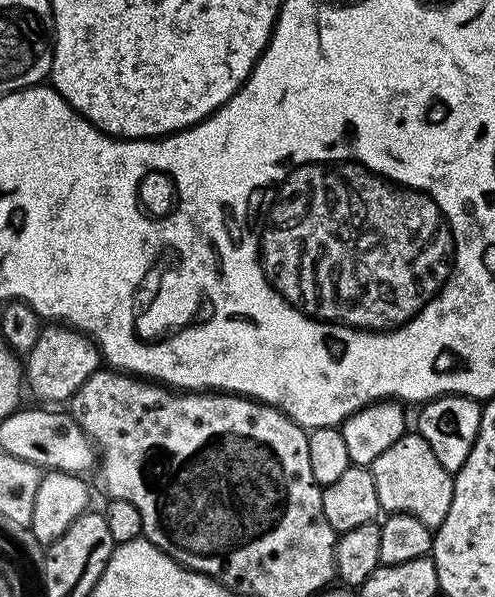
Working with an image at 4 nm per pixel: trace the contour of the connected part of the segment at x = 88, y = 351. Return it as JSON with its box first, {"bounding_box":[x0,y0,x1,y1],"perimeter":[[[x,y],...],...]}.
{"bounding_box":[25,325,101,405],"perimeter":[[[47,325],[40,330],[37,337],[37,345],[33,345],[33,349],[26,352],[25,355],[25,387],[36,404],[39,405],[63,405],[70,400],[71,396],[77,393],[77,389],[81,389],[81,385],[85,385],[85,381],[89,381],[89,377],[94,371],[100,370],[101,356],[99,348],[91,342],[87,336],[79,331],[74,331],[66,325]]]}

